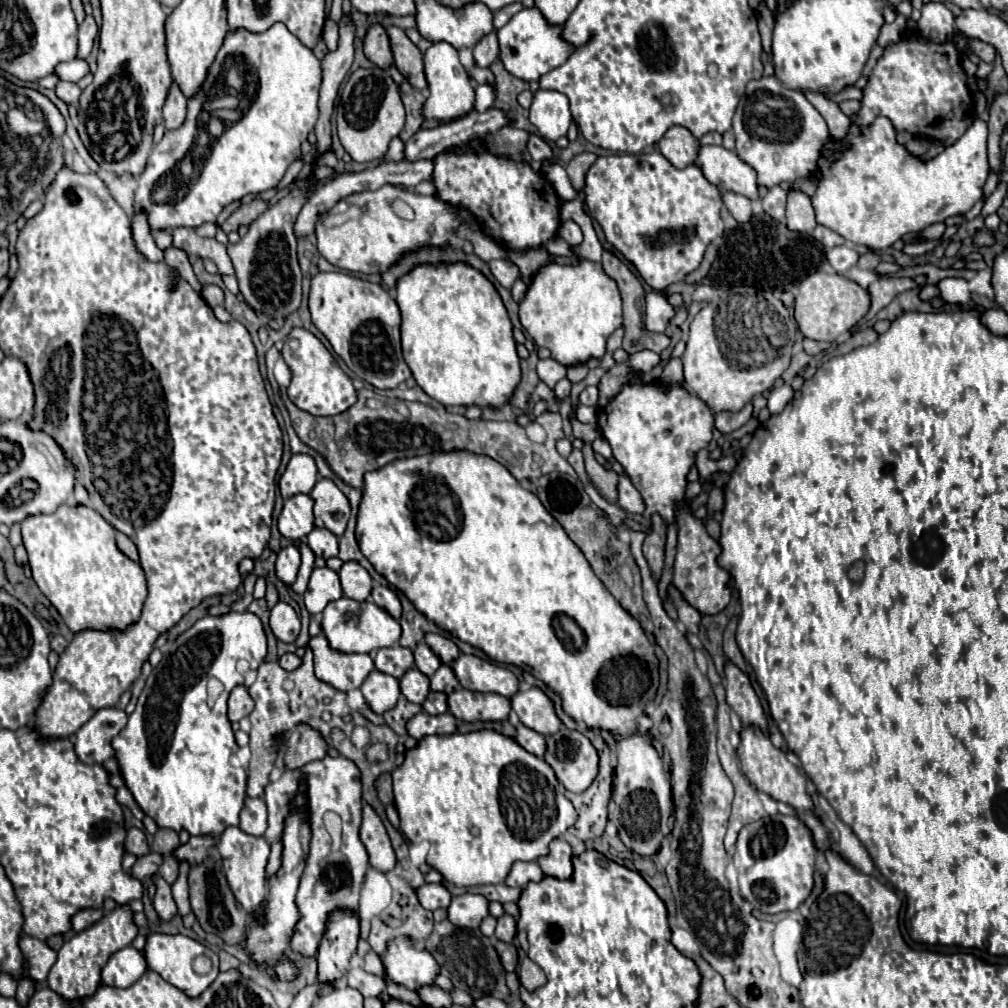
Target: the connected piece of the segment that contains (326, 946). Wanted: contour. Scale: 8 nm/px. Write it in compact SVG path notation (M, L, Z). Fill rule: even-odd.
M334 911L328 929L318 947L318 983L334 985L348 971L348 963L356 953L358 917L350 911Z

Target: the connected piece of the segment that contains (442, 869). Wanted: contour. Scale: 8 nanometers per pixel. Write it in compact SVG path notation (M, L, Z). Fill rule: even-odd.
M480 729L480 731L472 731L472 733L452 733L452 735L428 735L428 737L420 739L414 749L406 751L406 759L400 767L396 767L392 771L392 779L394 779L394 805L400 815L400 831L404 833L404 837L410 843L428 841L430 851L428 851L426 863L432 869L436 869L438 873L442 873L442 877L448 883L454 883L456 887L504 883L514 861L536 861L540 855L548 855L548 843L552 839L560 837L576 821L576 809L566 799L566 795L564 795L566 789L556 779L552 767L546 761L538 759L536 755L528 753L524 747L520 747L512 737L506 737L506 735L492 731L492 729Z

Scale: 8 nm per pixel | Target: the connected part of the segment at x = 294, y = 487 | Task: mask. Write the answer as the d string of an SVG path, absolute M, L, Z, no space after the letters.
M292 455L284 475L278 481L282 497L310 493L316 483L316 475L318 475L318 469L310 455Z

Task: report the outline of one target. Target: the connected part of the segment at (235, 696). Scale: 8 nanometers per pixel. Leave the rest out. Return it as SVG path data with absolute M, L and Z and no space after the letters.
M244 685L234 687L232 693L230 693L230 697L228 697L228 719L232 723L240 721L242 717L250 715L252 709L254 709L254 701L248 695L248 689Z

